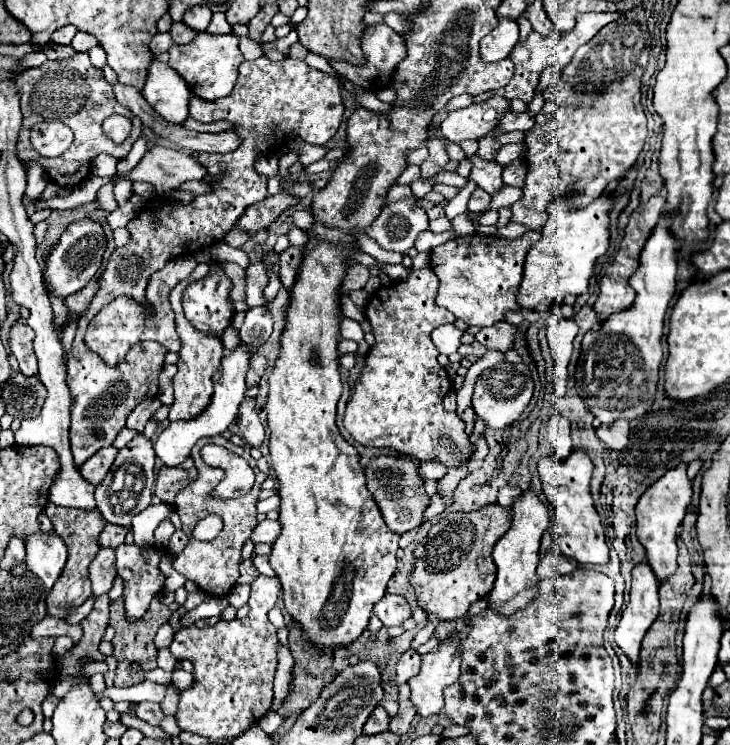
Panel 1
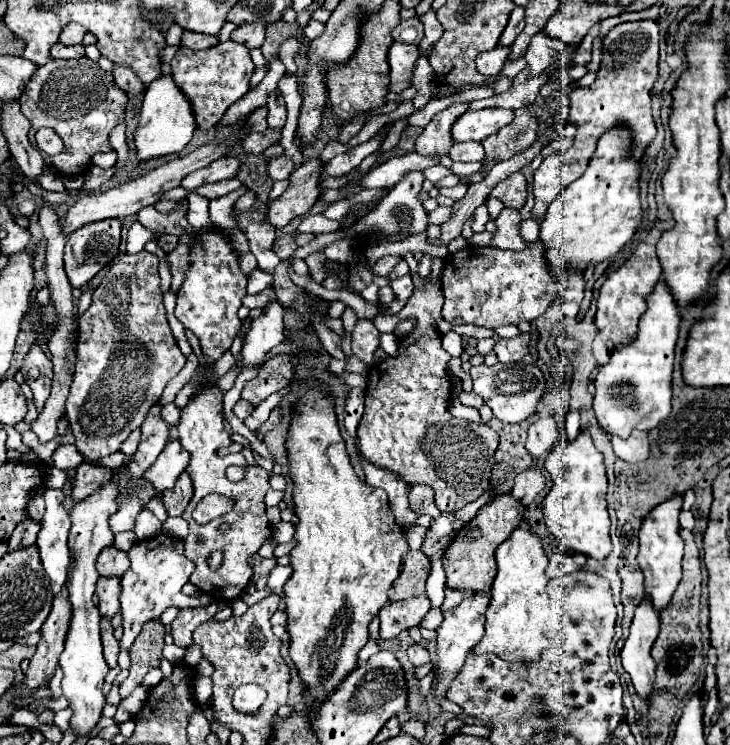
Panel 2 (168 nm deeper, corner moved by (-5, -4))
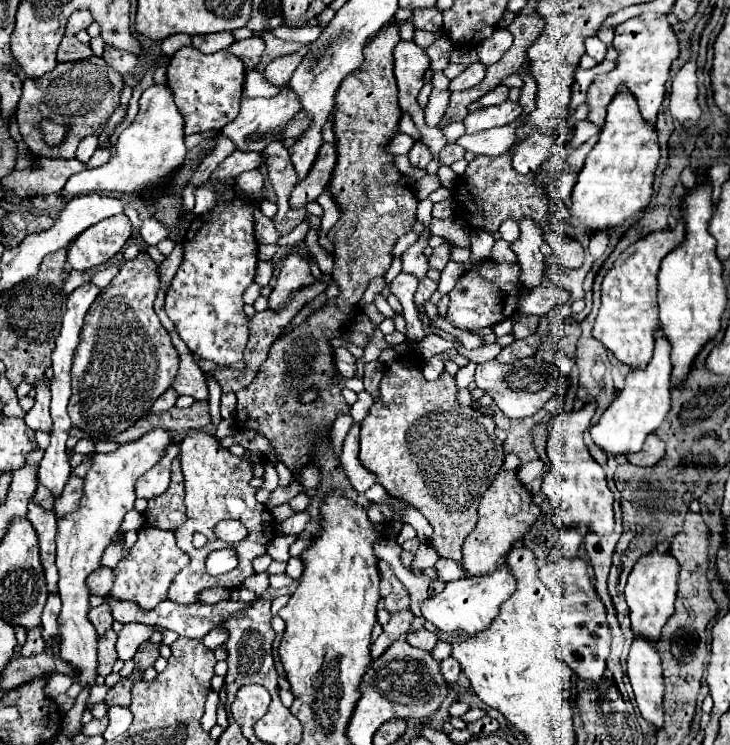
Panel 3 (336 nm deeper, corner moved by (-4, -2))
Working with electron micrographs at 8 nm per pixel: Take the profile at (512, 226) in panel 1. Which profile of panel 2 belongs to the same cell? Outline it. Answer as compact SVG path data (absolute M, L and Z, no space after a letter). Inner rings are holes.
M527 219L520 224L520 234L526 242L539 240L540 225L533 219Z

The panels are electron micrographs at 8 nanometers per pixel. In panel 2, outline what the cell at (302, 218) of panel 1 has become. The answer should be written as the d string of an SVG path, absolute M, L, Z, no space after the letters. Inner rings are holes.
M384 256L378 260L378 264L374 264L374 274L376 276L382 276L382 278L388 278L392 268L400 262L400 256Z

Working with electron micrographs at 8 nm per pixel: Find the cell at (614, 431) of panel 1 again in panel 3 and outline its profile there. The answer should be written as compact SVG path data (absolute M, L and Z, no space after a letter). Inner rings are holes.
M649 434L641 452L627 454L627 460L637 466L651 466L651 464L657 464L663 458L663 454L665 454L665 444L655 434Z

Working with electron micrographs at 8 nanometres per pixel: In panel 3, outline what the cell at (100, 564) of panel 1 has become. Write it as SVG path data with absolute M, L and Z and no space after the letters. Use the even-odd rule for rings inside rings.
M105 600L101 606L91 608L91 612L89 612L89 620L91 620L91 624L95 626L97 634L105 634L105 632L111 628L113 618L111 618L111 606L107 604L107 600Z

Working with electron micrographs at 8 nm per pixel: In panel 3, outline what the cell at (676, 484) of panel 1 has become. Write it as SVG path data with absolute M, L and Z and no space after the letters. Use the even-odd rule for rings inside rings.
M653 548L649 554L643 554L637 560L625 586L625 598L631 610L631 628L635 634L645 636L649 640L659 640L661 628L673 614L677 580L679 580L679 564L669 552L661 554L657 548Z

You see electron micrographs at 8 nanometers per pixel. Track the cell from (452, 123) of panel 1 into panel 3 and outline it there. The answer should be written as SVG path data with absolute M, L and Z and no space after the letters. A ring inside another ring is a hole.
M503 102L497 106L487 106L487 108L479 108L475 112L469 112L465 118L465 132L467 134L475 134L475 132L483 132L483 130L491 130L491 128L499 128L499 126L507 126L513 120L517 120L521 114L521 104L517 102Z

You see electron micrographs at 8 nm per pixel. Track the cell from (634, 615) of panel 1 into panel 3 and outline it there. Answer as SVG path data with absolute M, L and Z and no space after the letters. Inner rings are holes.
M635 636L629 658L627 658L627 676L635 692L635 702L641 710L641 716L655 724L663 724L663 676L659 652L653 642L643 636Z

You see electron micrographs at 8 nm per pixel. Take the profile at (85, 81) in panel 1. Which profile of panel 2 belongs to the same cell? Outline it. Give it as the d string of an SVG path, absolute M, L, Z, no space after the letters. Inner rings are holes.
M90 58L78 60L50 60L40 66L30 82L26 84L20 106L22 114L30 120L30 142L34 142L34 134L42 126L52 126L54 132L64 140L64 152L56 156L42 154L44 162L52 166L62 176L82 176L90 168L90 158L96 152L110 152L108 134L110 130L124 120L126 110L126 92L114 84L112 72L106 72L92 62Z

